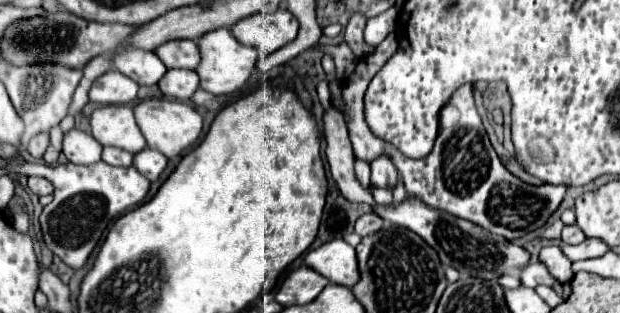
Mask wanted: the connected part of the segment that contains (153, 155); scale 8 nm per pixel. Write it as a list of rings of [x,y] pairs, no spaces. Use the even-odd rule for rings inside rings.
[[[144,148],[134,156],[134,168],[138,168],[138,172],[142,172],[150,182],[160,178],[166,164],[168,164],[168,158],[162,152],[152,148]]]

